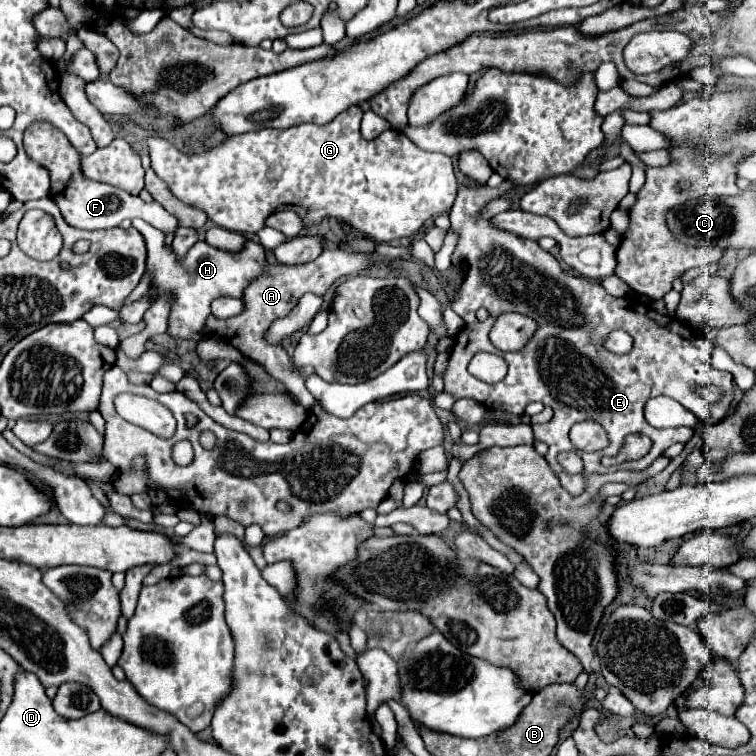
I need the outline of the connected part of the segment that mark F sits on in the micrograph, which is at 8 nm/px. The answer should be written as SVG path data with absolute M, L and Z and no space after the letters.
M33 123L27 129L23 141L25 141L27 155L49 171L51 199L55 199L57 207L61 209L65 221L71 227L75 227L75 229L113 229L113 227L119 227L123 219L139 217L147 223L151 223L153 227L161 229L163 233L177 229L177 219L171 213L167 213L159 203L155 203L155 201L145 203L141 197L121 191L117 187L97 183L97 181L87 181L79 169L79 155L75 153L71 143L63 137L63 133L59 133L57 129L51 129L45 123Z

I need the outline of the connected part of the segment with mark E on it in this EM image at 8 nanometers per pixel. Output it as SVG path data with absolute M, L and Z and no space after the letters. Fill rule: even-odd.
M505 180L497 189L461 187L449 213L451 229L459 233L453 263L463 263L467 273L459 287L459 297L451 303L451 309L465 321L465 329L457 335L451 349L449 367L445 373L445 391L453 393L455 399L469 397L483 403L487 409L501 409L513 415L523 413L525 405L533 401L541 401L543 405L553 407L553 419L545 425L533 425L533 437L535 441L549 445L549 453L545 455L547 463L553 467L563 487L569 493L577 495L585 489L583 475L567 473L557 461L559 453L573 451L567 433L575 425L575 421L599 421L611 441L611 445L599 453L577 451L577 455L585 463L585 473L607 473L620 469L642 471L659 455L663 455L667 447L679 441L687 441L681 439L683 429L651 427L643 417L645 401L657 395L669 395L685 409L695 413L703 423L719 423L733 399L733 375L727 371L717 371L711 365L713 345L703 333L697 333L693 329L689 331L689 327L675 317L655 313L649 305L643 305L635 297L617 299L607 295L595 281L567 275L559 267L557 259L551 253L543 251L537 241L491 229L487 219L477 219L477 211L485 203L503 195L512 187ZM479 307L485 307L491 313L491 317L483 323L475 319L475 311ZM499 313L523 313L539 323L535 337L523 351L499 353L491 345L489 331L493 329ZM613 329L623 329L633 337L631 355L613 355L601 347L603 339ZM481 351L501 355L507 361L509 373L505 375L505 379L501 379L499 383L485 383L467 371L473 355ZM705 385L721 387L723 397L717 403L705 401L697 393L697 389ZM629 433L643 433L653 441L649 455L637 461L623 462L615 469L613 466L608 469L603 467L601 459L617 455L623 447L623 439Z

